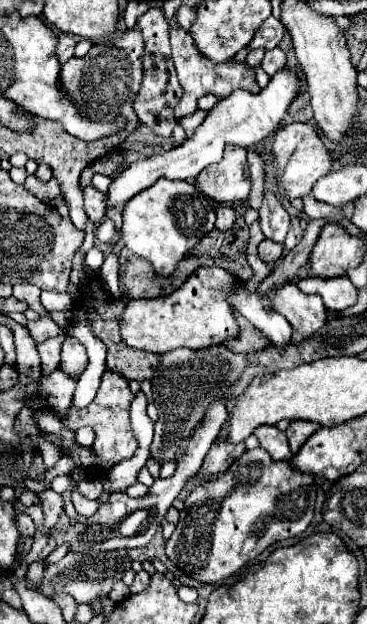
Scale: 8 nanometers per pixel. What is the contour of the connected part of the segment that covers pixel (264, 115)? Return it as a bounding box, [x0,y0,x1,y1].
[106,69,302,209]

